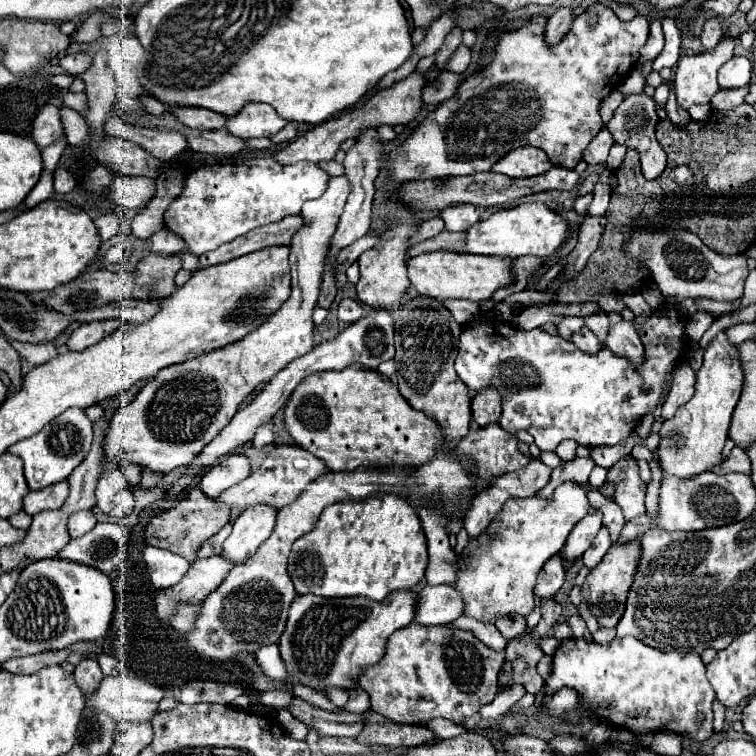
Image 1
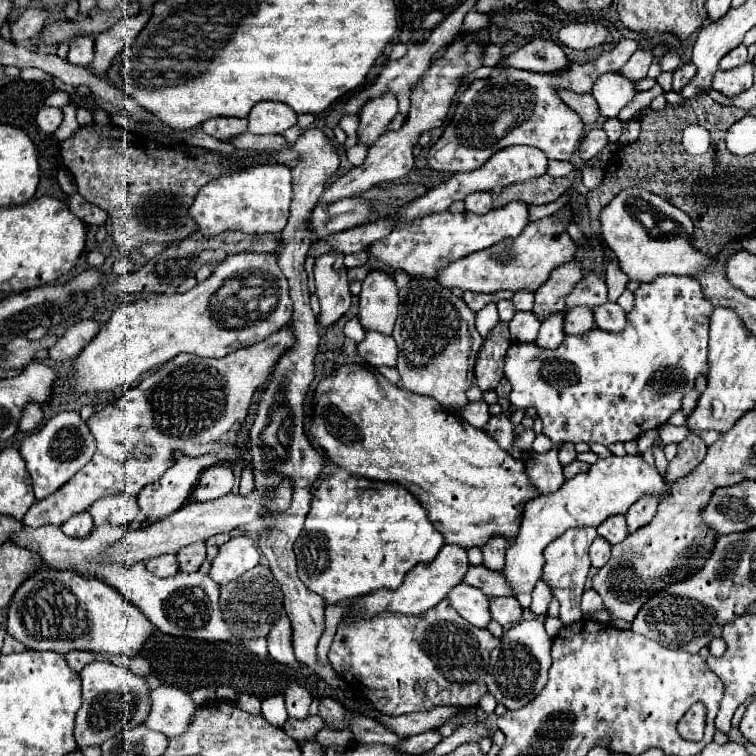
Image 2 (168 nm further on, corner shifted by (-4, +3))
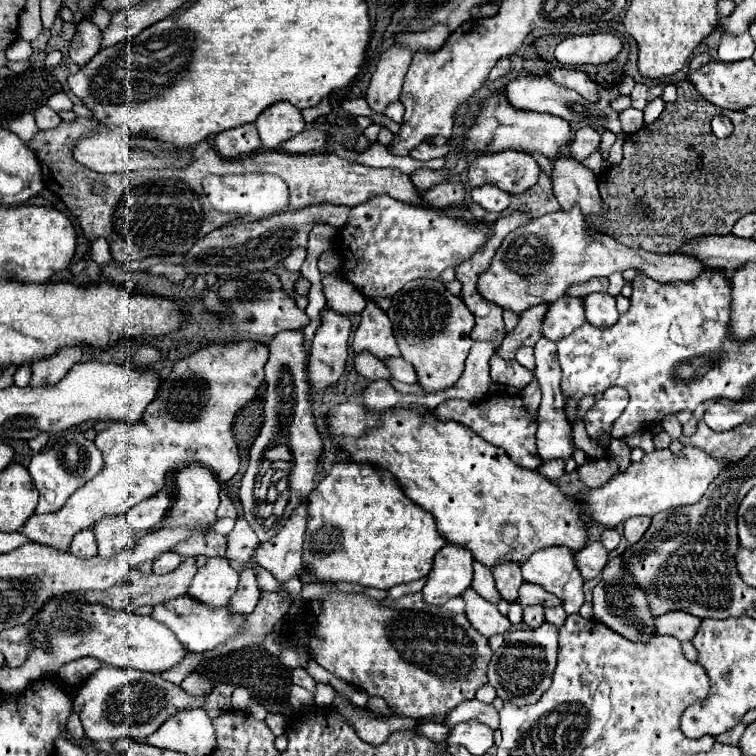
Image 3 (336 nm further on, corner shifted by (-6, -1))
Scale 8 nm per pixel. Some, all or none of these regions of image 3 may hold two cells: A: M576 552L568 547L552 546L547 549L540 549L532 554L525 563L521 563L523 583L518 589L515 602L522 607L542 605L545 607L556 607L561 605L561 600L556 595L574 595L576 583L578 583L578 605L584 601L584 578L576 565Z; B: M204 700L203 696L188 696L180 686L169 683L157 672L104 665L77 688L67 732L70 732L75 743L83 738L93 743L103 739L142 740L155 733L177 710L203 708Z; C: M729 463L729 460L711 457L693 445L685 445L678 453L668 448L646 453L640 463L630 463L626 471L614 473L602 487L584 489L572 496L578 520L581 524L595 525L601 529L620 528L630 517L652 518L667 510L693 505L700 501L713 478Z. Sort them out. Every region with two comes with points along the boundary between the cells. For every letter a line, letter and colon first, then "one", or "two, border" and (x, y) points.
A: two, border (523, 581), (526, 580), (539, 584), (555, 595)
B: two, border (74, 711), (77, 714), (85, 737)
C: one

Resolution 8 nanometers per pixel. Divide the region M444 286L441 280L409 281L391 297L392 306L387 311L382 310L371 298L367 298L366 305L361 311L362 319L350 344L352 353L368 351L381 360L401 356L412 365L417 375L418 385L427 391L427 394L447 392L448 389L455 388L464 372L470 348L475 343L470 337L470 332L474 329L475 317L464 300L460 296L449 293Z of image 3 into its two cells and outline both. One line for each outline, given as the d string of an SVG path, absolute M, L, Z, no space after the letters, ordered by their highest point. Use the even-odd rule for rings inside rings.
M441 280L409 281L391 297L392 306L386 311L401 357L412 365L417 382L430 393L447 392L455 388L464 372L470 348L475 317L460 296L454 296Z
M367 298L366 305L361 311L361 318L350 344L352 353L368 351L381 360L401 356L390 318L378 303Z

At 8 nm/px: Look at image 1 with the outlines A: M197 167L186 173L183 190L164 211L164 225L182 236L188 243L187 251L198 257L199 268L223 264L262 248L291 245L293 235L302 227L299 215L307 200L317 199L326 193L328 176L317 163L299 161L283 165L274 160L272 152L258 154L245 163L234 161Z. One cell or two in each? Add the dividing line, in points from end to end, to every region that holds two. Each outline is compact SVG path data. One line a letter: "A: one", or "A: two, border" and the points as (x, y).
A: two, border (298, 215), (291, 214), (255, 227), (229, 242), (205, 251), (198, 257)

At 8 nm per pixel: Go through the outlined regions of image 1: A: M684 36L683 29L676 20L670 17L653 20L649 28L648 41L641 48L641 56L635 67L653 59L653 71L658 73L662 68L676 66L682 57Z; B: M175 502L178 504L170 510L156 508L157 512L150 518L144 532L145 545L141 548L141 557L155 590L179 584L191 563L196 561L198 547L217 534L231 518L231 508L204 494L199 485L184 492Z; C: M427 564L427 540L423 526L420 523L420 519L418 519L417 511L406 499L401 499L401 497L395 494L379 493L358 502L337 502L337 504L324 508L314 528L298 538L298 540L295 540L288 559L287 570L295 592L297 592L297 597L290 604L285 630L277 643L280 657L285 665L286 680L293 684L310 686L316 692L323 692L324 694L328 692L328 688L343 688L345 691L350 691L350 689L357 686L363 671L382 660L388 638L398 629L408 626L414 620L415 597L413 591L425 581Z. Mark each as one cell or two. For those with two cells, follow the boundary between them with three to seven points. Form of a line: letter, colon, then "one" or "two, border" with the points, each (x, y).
A: two, border (661, 19), (660, 25), (664, 45), (655, 59)
B: two, border (145, 543), (177, 553), (190, 563)
C: two, border (412, 591), (391, 591), (381, 601), (361, 595), (297, 595)

